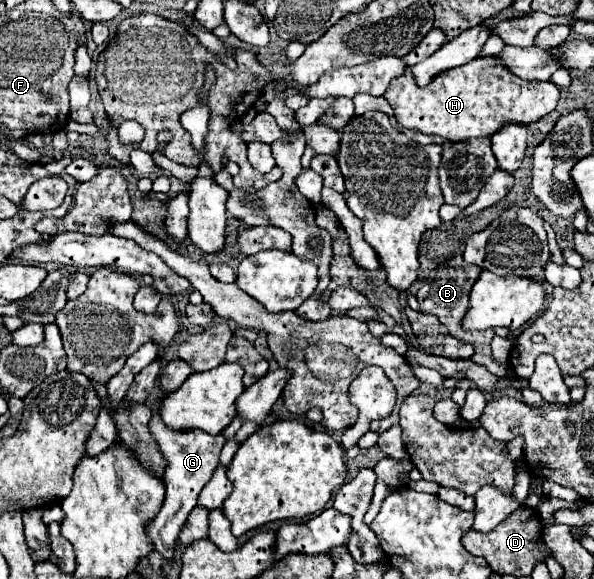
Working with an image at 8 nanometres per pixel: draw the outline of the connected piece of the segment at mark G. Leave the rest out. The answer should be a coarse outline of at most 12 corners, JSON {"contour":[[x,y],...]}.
{"contour":[[150,431],[168,461],[166,499],[148,523],[152,547],[172,563],[178,533],[218,467],[222,435]]}

